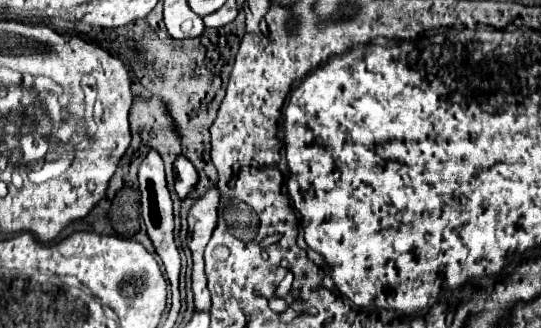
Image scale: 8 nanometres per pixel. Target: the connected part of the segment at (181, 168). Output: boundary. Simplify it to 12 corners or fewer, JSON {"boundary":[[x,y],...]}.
{"boundary":[[176,157],[176,187],[184,199],[198,181],[192,161]]}

